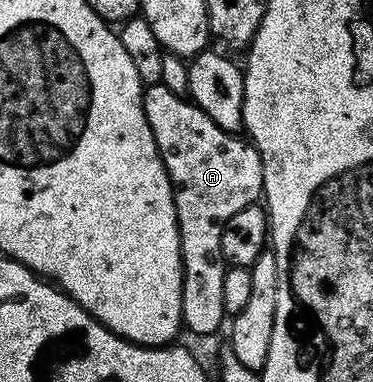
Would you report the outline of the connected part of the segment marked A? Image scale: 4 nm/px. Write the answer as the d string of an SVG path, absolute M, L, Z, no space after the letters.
M145 86L141 107L173 186L183 272L181 320L186 331L213 334L227 322L223 308L223 276L227 269L221 247L223 228L235 212L262 197L263 160L252 141L219 128L196 102L175 96L171 88Z

